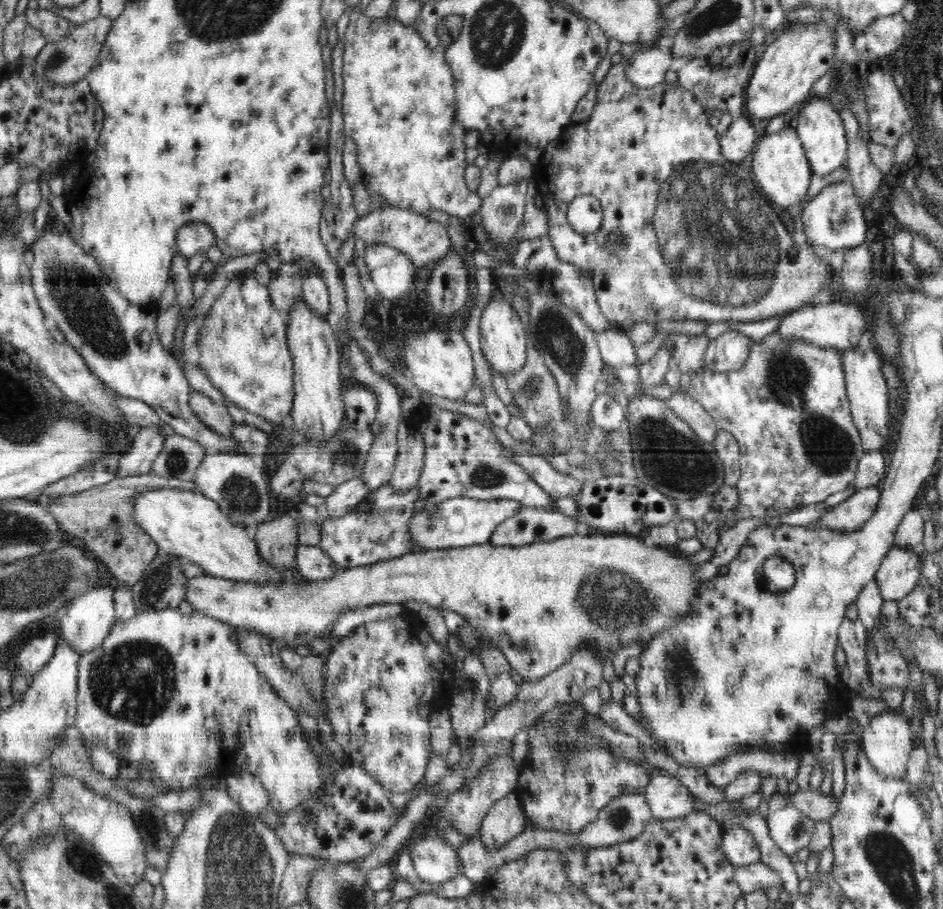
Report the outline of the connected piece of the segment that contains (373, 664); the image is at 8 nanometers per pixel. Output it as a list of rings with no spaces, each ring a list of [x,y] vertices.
[[[389,619],[366,622],[354,629],[348,638],[334,645],[325,655],[325,685],[323,700],[328,707],[327,719],[333,727],[335,740],[352,763],[362,763],[366,772],[386,792],[405,793],[425,775],[432,754],[429,704],[442,682],[454,676],[455,660],[450,650],[438,644],[430,633],[422,633],[419,640],[404,640],[396,636]]]

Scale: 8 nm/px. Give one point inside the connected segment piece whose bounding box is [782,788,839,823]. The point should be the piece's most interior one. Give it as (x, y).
(819, 807)

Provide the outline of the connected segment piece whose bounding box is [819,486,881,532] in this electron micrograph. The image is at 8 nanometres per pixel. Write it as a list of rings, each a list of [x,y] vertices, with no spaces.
[[[878,487],[858,489],[840,504],[823,510],[819,521],[835,531],[858,530],[875,513],[880,500]]]

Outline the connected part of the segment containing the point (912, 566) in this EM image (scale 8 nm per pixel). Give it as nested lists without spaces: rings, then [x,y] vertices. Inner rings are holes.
[[[891,546],[875,577],[884,601],[900,602],[914,590],[923,575],[922,560],[916,550]]]

